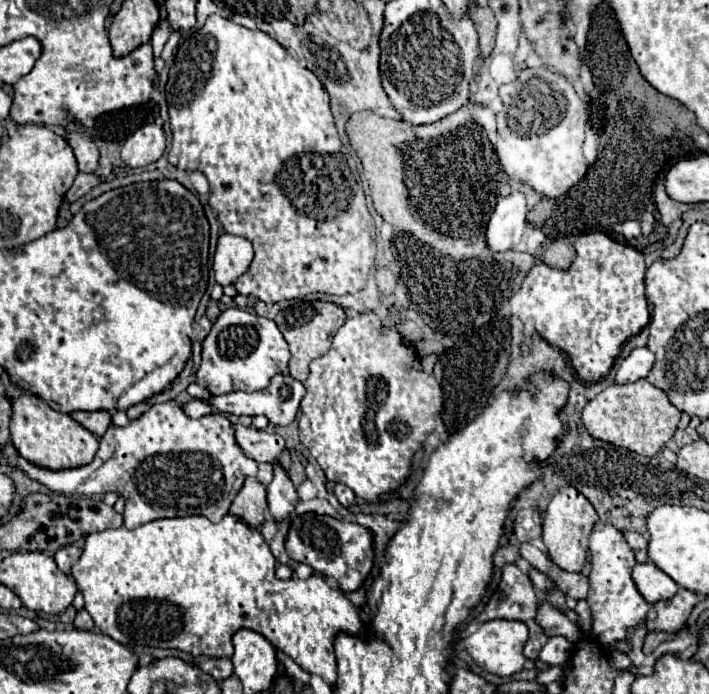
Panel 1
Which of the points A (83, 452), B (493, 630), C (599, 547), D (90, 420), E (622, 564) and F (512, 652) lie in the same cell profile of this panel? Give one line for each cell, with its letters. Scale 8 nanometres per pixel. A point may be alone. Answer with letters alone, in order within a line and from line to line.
A
B F
C E
D

